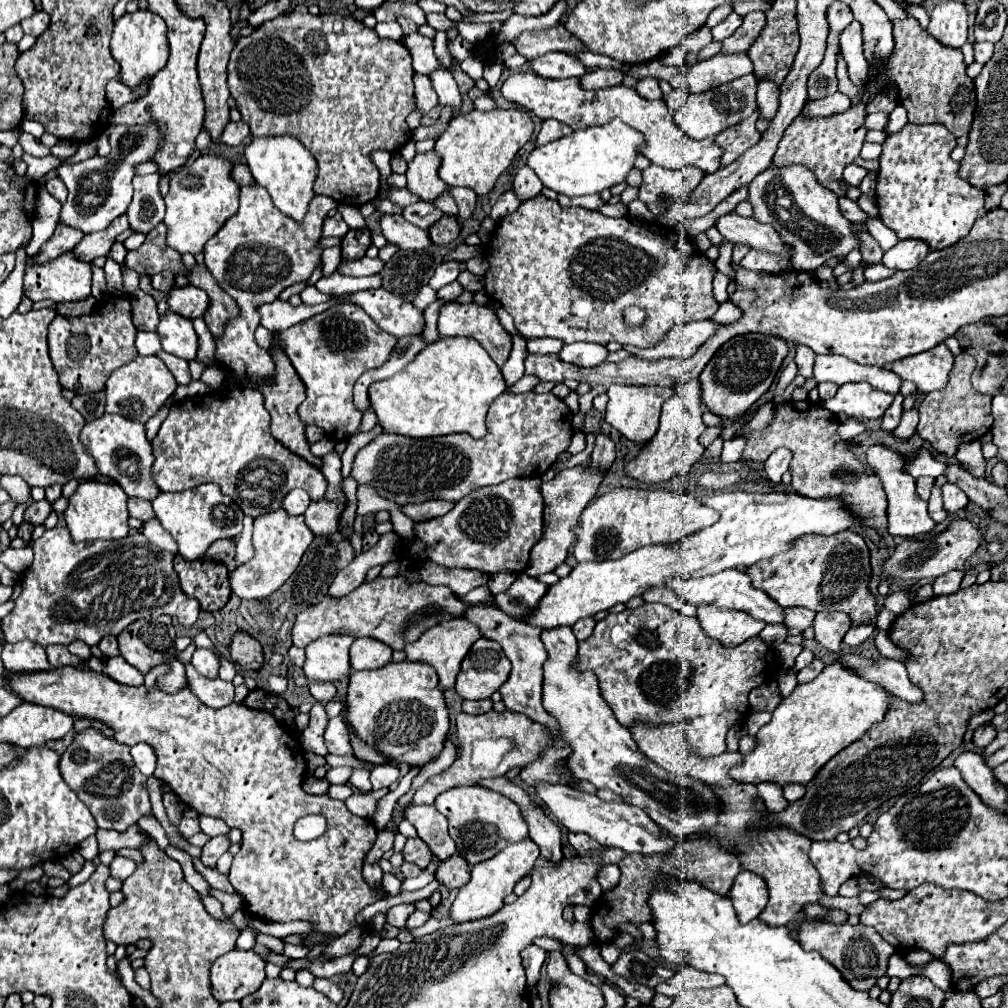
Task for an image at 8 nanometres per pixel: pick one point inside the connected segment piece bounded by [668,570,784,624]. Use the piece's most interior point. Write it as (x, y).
(730, 588)

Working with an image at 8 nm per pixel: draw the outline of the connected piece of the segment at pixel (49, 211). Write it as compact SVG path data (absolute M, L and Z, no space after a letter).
M40 184L38 196L36 196L36 210L34 210L34 218L32 218L32 240L26 250L28 254L36 254L40 250L40 246L54 234L58 218L60 218L58 216L60 210L62 210L62 202L52 200L46 186Z

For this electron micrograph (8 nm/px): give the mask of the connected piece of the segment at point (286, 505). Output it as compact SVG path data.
M292 490L292 492L284 498L282 508L284 508L288 514L292 514L292 516L300 516L300 514L304 512L304 508L308 508L308 504L310 504L308 492L304 492L304 490Z

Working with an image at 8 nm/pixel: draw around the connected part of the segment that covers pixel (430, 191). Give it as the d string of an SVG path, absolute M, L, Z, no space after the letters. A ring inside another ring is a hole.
M434 152L416 154L406 170L408 190L424 202L434 202L436 198L440 198L446 190L446 184L440 180L438 168L440 162Z

